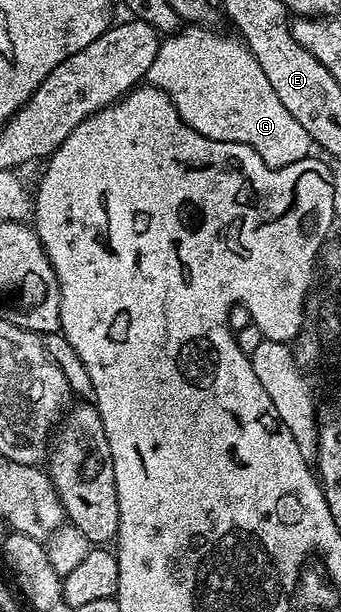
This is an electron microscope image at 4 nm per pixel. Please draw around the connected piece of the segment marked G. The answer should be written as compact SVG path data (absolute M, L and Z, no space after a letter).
M190 23L169 34L159 44L156 59L148 74L149 84L165 91L178 109L178 114L190 127L208 139L224 143L244 143L264 159L264 163L273 169L288 167L288 163L300 163L300 159L311 156L312 142L304 127L296 121L295 116L280 103L275 88L264 75L260 63L237 36L225 37L217 33L217 28L207 27L201 23Z

